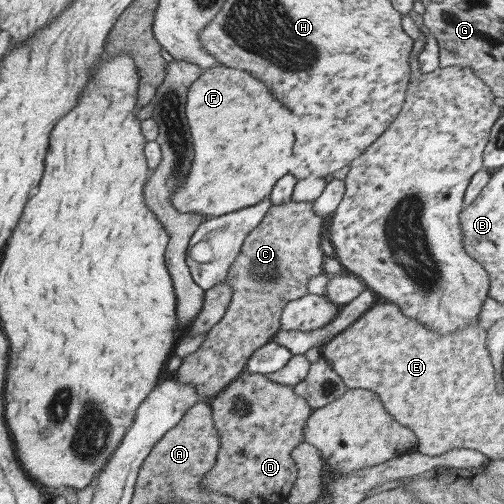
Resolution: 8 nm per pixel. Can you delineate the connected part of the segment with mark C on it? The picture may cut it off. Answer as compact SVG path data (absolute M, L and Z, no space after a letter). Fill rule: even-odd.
M288 201L282 203L281 205L272 205L266 216L260 222L258 227L254 228L253 232L250 232L250 235L246 237L246 240L243 242L240 254L238 258L229 266L229 271L227 274L227 283L231 286L232 296L230 302L227 304L227 309L225 315L222 317L222 320L218 321L218 324L215 324L206 334L205 339L202 341L202 344L199 346L198 350L195 350L193 353L190 353L188 356L185 356L182 359L179 369L174 372L178 382L183 382L184 384L191 384L195 388L195 391L201 396L202 402L209 401L211 398L214 398L218 395L230 382L237 378L242 372L246 371L246 364L248 359L252 356L252 353L258 348L262 348L265 344L268 344L275 334L281 328L281 314L283 308L286 306L287 302L291 300L296 300L302 298L304 295L308 294L307 284L311 278L318 276L323 272L323 266L325 263L326 256L322 248L320 247L320 231L324 226L324 217L318 216L313 211L313 202L292 202Z

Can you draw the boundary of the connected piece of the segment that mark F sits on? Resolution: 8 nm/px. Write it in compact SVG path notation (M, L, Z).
M222 64L204 70L190 86L185 113L196 156L186 180L170 195L170 202L178 212L196 212L211 218L254 206L268 199L278 180L288 175L294 146L294 134L288 126L292 116L270 96L264 84L248 72Z

